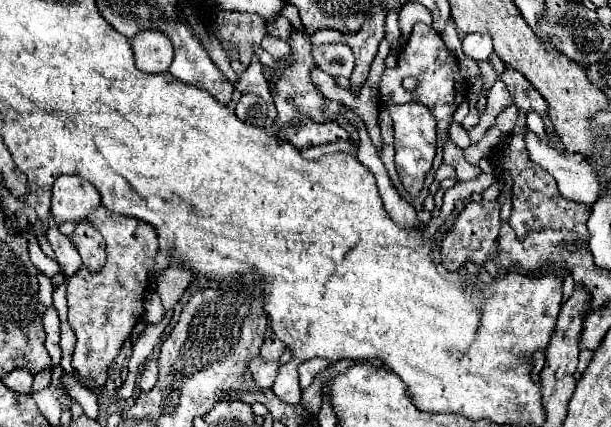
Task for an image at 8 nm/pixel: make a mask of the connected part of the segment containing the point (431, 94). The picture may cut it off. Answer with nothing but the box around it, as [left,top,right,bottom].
[379,23,467,209]

